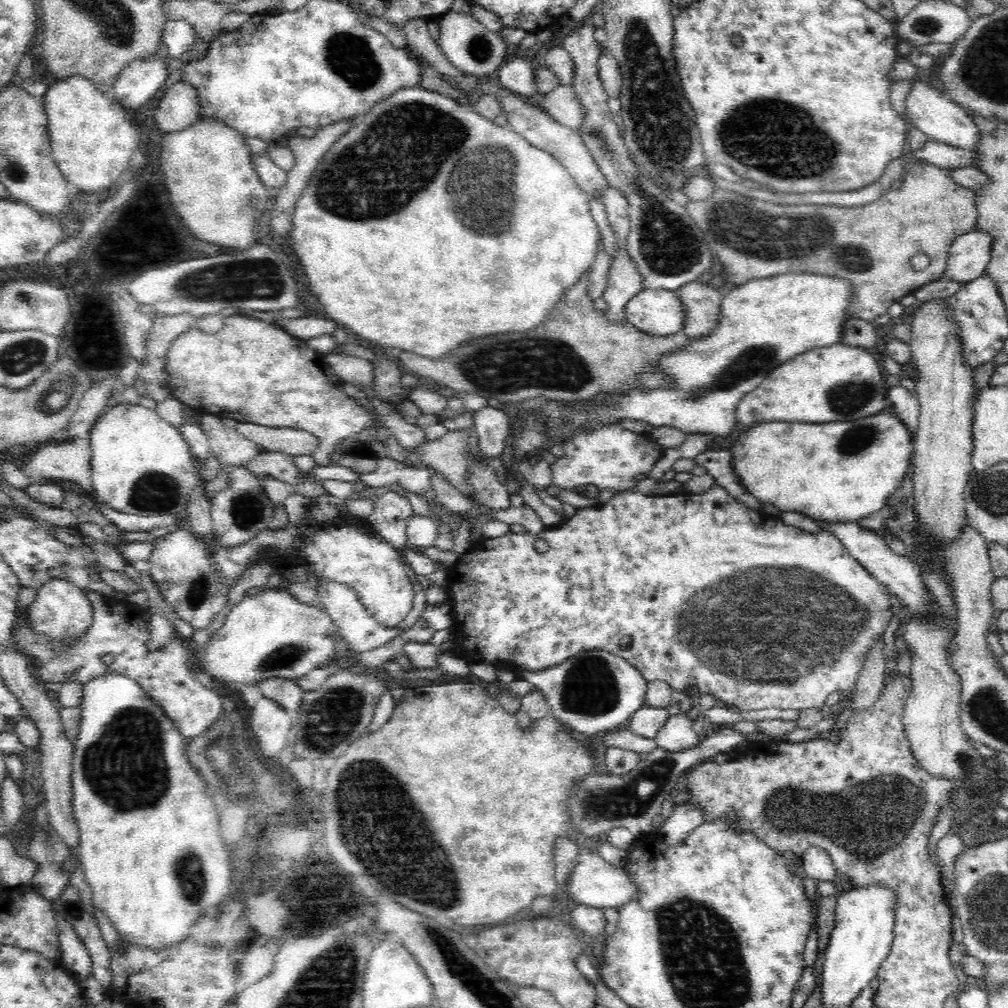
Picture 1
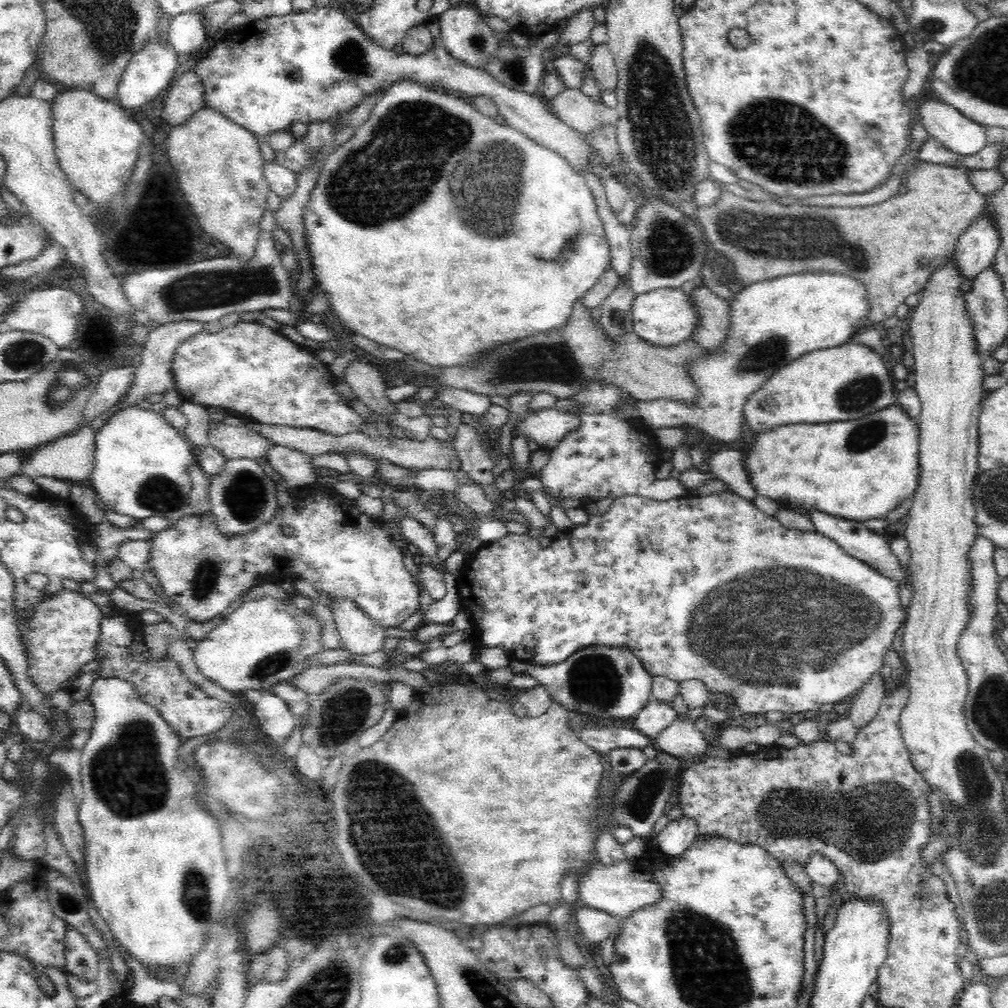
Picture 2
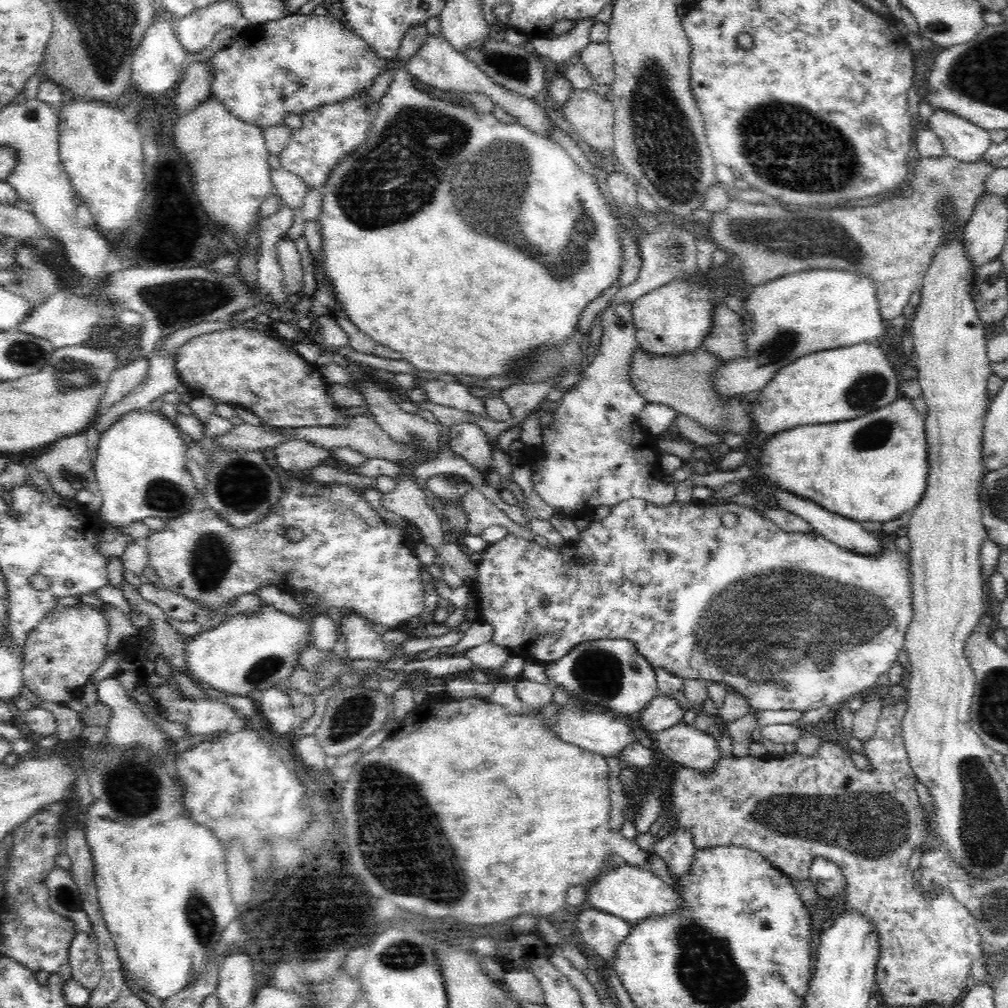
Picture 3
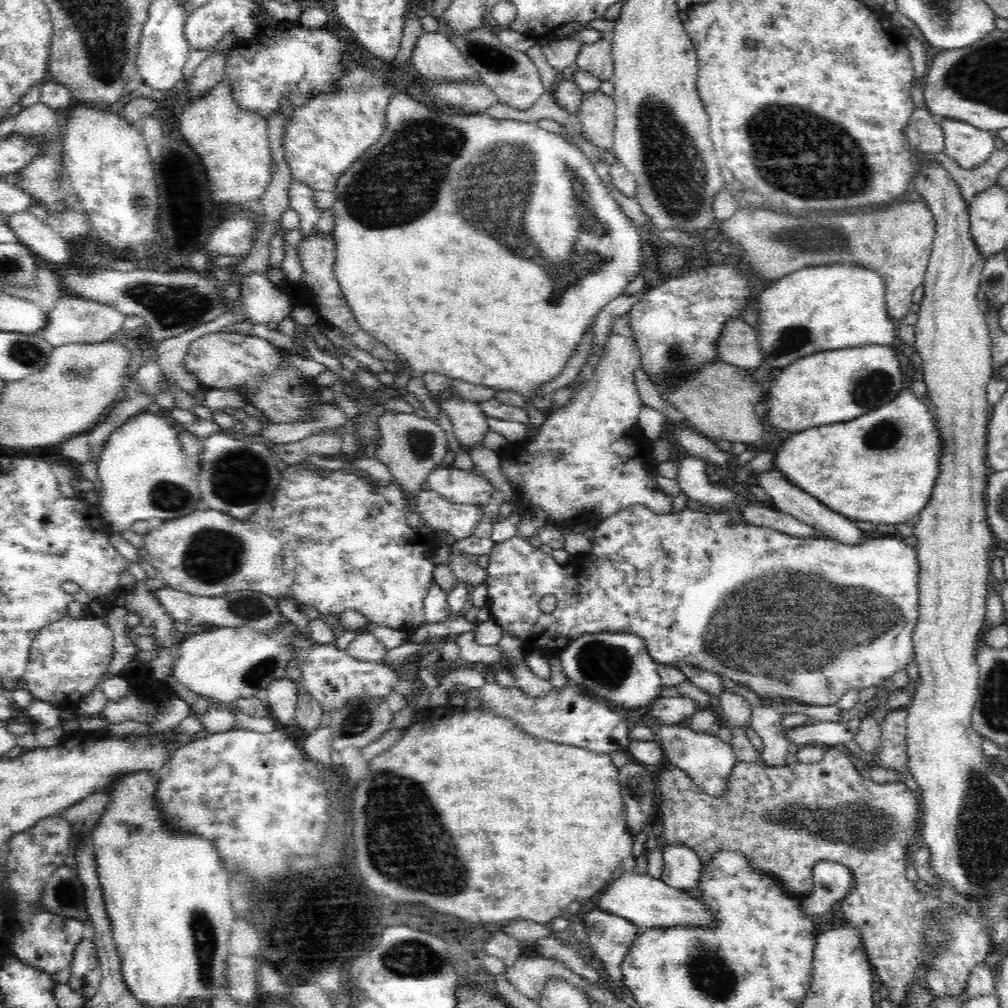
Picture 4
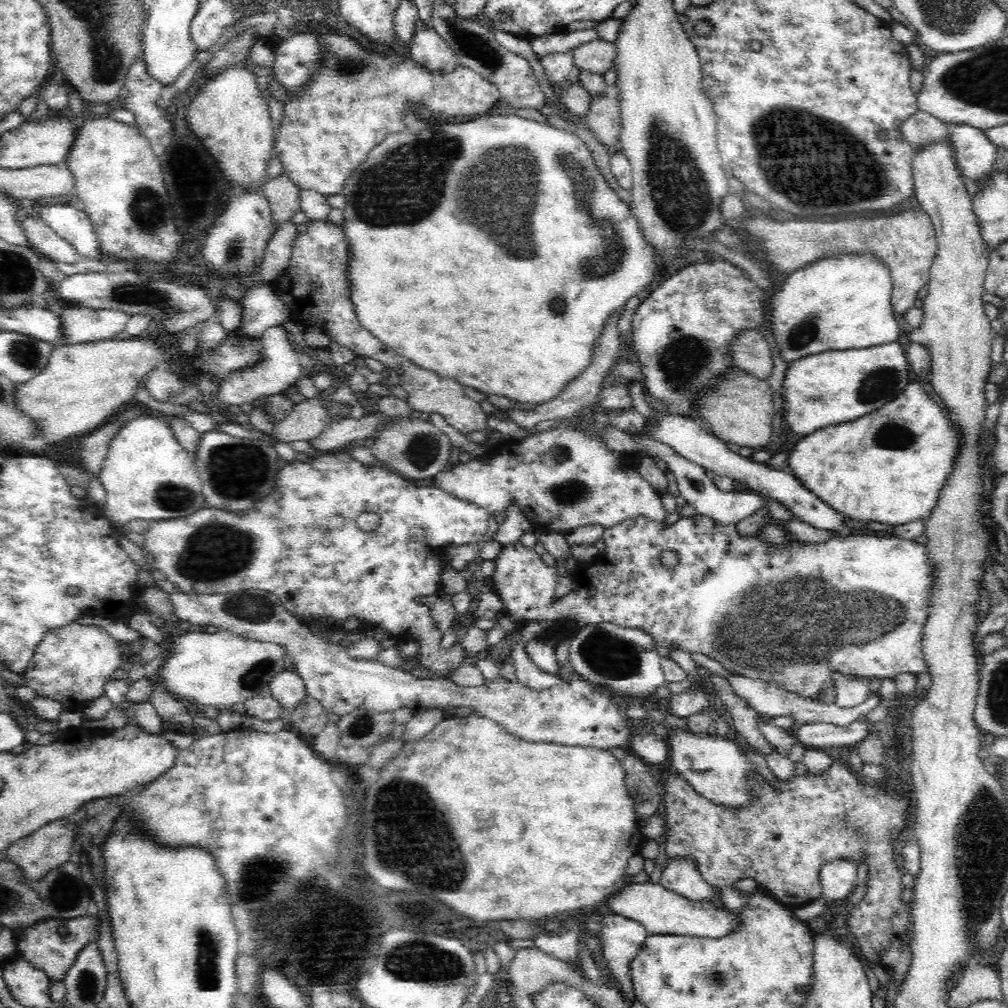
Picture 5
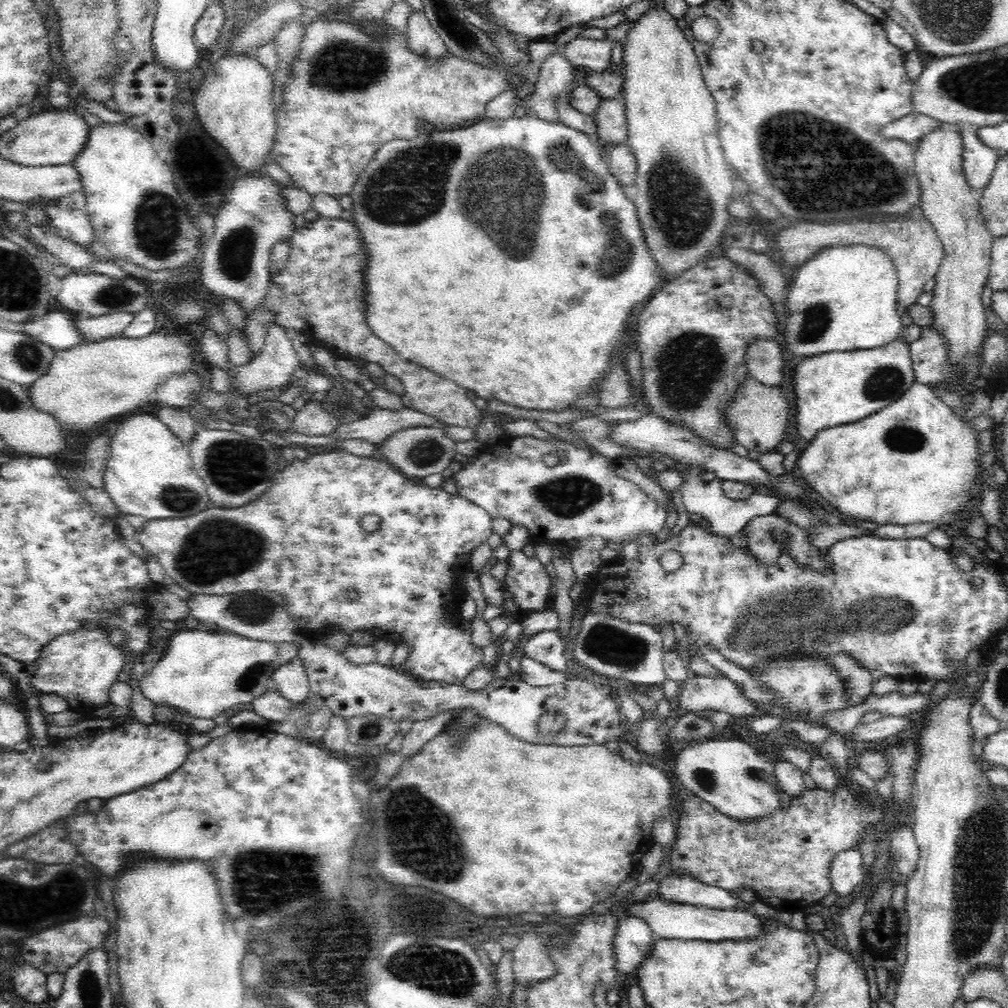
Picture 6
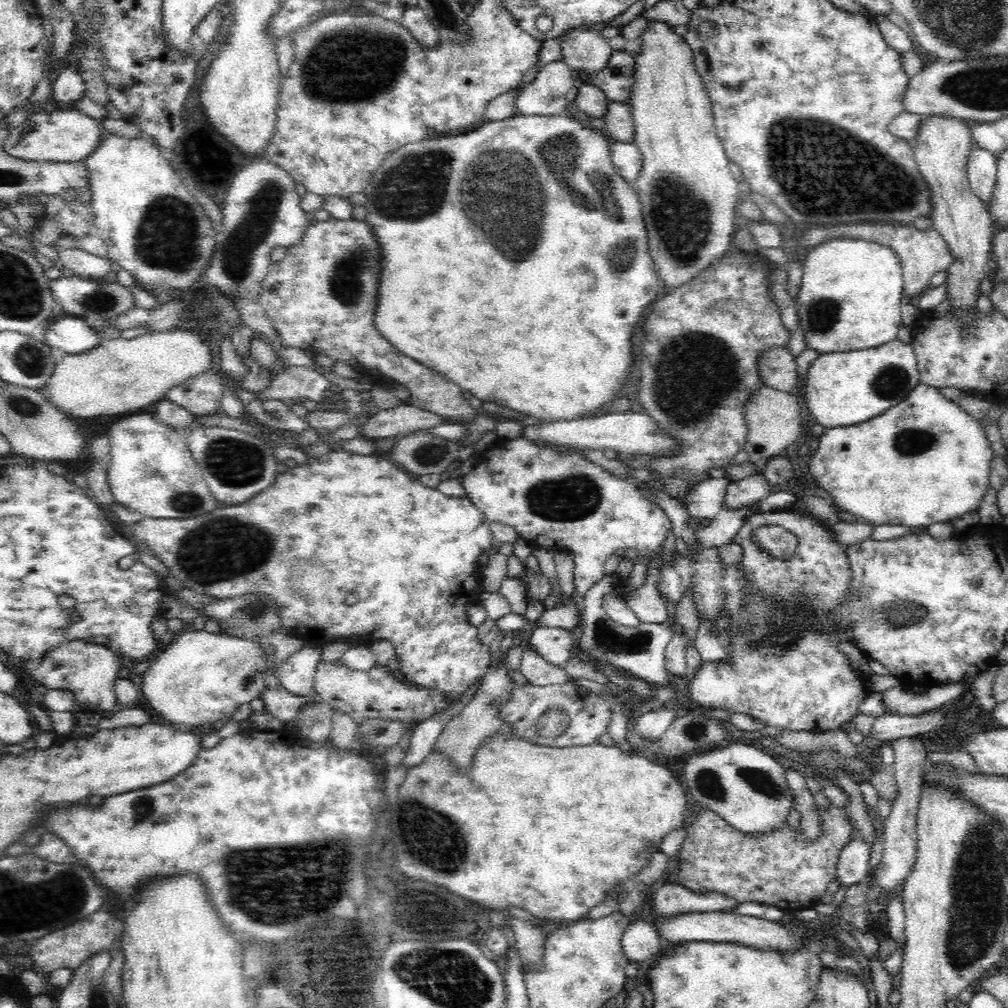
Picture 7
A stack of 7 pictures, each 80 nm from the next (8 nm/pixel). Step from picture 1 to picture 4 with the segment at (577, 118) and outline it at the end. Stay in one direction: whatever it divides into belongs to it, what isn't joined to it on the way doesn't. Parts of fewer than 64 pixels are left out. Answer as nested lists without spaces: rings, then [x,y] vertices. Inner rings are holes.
[[[601,91],[583,93],[580,112],[576,115],[583,126],[584,138],[594,146],[611,151],[616,128],[613,95]]]

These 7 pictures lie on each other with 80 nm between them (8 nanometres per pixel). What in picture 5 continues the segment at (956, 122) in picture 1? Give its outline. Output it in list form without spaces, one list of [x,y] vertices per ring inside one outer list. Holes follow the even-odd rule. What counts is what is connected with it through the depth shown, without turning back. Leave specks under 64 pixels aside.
[[[954,124],[948,140],[965,178],[978,182],[992,172],[998,148],[990,142],[985,131],[968,124]]]

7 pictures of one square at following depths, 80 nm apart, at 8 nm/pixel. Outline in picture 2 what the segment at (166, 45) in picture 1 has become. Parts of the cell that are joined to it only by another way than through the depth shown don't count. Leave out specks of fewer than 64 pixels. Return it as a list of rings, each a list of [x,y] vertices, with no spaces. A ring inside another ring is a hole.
[[[191,11],[180,14],[172,19],[166,40],[183,59],[193,52],[205,49],[209,38],[206,24],[201,12]]]

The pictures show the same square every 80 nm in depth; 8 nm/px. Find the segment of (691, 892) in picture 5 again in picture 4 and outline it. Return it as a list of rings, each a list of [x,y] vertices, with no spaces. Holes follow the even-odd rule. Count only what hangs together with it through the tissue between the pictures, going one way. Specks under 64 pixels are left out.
[[[665,846],[662,851],[663,875],[661,879],[674,888],[690,892],[700,884],[702,870],[699,856],[687,846]]]

